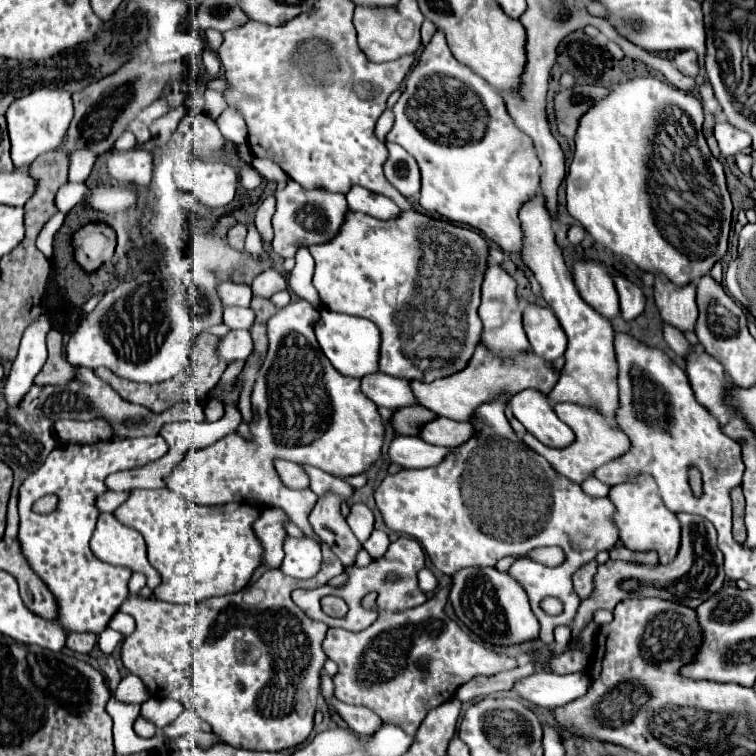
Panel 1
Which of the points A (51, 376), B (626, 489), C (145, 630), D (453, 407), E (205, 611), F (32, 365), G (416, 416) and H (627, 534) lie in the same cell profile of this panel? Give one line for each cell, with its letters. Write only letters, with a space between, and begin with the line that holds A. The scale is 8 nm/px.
A
B H
C E
D
F
G

